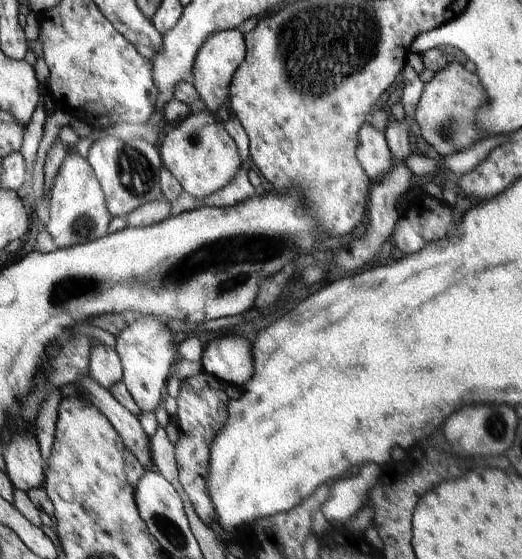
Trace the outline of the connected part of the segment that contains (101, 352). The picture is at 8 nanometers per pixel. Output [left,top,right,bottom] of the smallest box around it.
[88,342,123,389]

